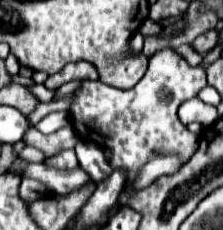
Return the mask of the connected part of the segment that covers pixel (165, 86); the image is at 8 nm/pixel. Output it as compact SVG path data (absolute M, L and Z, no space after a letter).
M166 48L156 52L148 60L148 70L144 78L130 90L112 88L100 80L86 80L72 92L70 102L70 122L80 140L98 142L98 146L110 150L108 164L116 170L126 170L126 186L130 178L142 170L142 166L154 154L174 154L182 158L182 164L192 158L198 148L198 136L188 132L186 126L178 120L178 106L184 100L198 96L206 86L204 68L190 68L176 50Z

